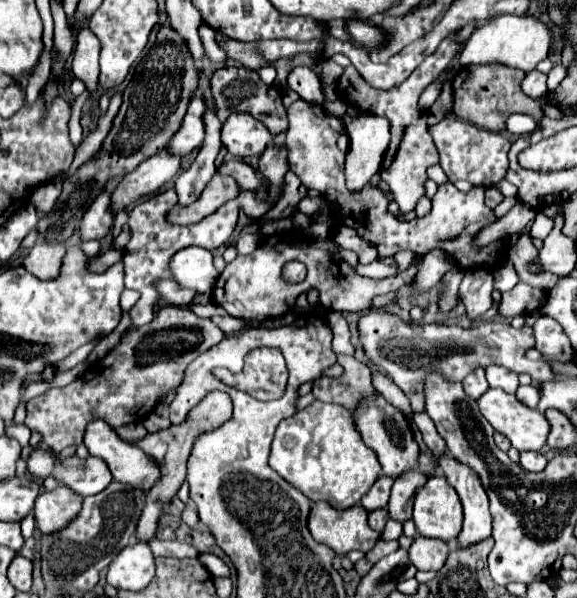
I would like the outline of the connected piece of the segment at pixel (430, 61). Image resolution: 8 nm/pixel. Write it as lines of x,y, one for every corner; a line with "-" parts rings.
452,37
444,39
444,43
440,43
440,49
436,49
436,53
432,53
430,57
424,59
424,63
420,67
414,69
414,73
400,83
398,87
392,87
388,91
380,91
370,87
364,77
360,77
360,73
356,73
356,69
350,65
346,67
342,81
338,81
338,95
350,105
358,103
362,107
362,111
366,113
376,113
382,117
390,119
392,125
392,141
386,153
386,161
382,163
382,179
390,185
394,201
398,203
400,211
408,213
414,211
416,201
424,195
424,183
426,183
426,169
436,161
436,147
432,145
432,139
428,137
428,125
426,125
426,113
418,107
418,97
422,95
422,91
442,73
452,65
454,55
458,53
458,45
452,43

